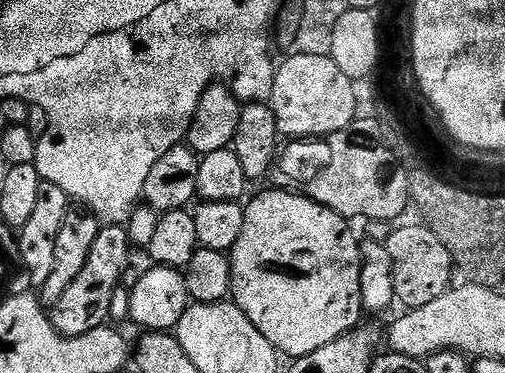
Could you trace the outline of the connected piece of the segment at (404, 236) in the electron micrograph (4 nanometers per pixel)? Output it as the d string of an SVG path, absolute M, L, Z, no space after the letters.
M418 225L418 227L400 228L398 226L384 244L387 253L391 255L396 302L402 303L402 308L412 309L428 305L429 302L435 301L435 297L449 290L454 282L455 268L451 253L447 253L447 245L443 245L443 241L439 241L439 237L435 237L435 233L431 233L429 227Z

